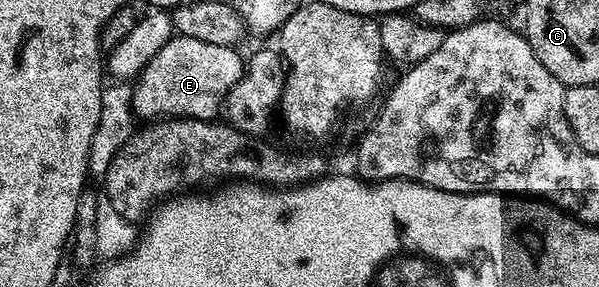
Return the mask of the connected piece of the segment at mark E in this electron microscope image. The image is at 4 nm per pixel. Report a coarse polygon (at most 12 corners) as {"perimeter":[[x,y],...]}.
{"perimeter":[[170,37],[133,83],[142,120],[213,119],[233,45]]}

